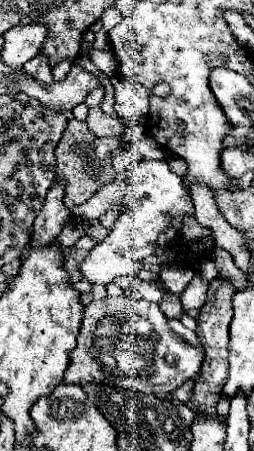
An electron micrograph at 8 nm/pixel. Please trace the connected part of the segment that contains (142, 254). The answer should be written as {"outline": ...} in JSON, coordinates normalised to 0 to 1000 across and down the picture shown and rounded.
{"outline":[[[559,355],[512,377],[496,412],[512,435],[504,466],[465,479],[433,519],[394,541],[378,541],[346,572],[315,585],[331,616],[362,630],[417,634],[457,612],[535,612],[551,603],[559,576],[606,563],[630,514],[677,501],[677,488],[709,492],[724,479],[764,475],[748,417],[724,412],[724,399],[677,381],[654,355]]]}

